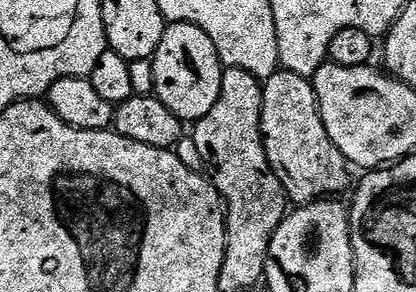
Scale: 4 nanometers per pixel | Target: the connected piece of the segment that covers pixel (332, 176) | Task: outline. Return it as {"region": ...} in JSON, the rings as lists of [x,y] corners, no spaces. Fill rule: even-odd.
{"region":[[[279,70],[271,79],[264,81],[261,93],[263,94],[261,137],[265,143],[265,153],[269,159],[271,170],[279,178],[288,203],[300,206],[314,204],[317,200],[340,197],[340,192],[349,184],[351,165],[339,150],[339,146],[335,146],[335,142],[331,142],[331,138],[327,134],[327,126],[323,126],[323,118],[319,114],[319,106],[312,83],[299,74]]]}

